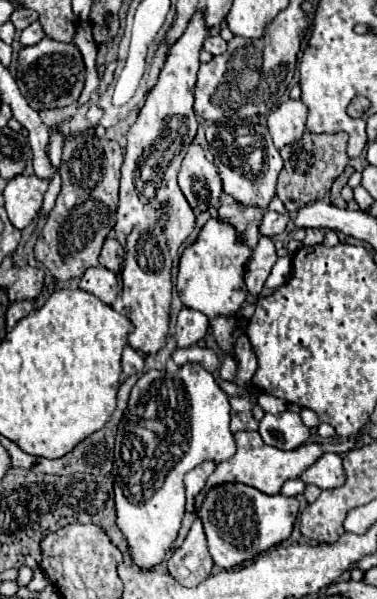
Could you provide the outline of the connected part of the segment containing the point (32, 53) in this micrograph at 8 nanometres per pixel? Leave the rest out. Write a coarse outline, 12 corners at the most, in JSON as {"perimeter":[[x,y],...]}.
{"perimeter":[[44,38],[18,54],[16,80],[34,110],[64,108],[84,88],[74,44]]}

